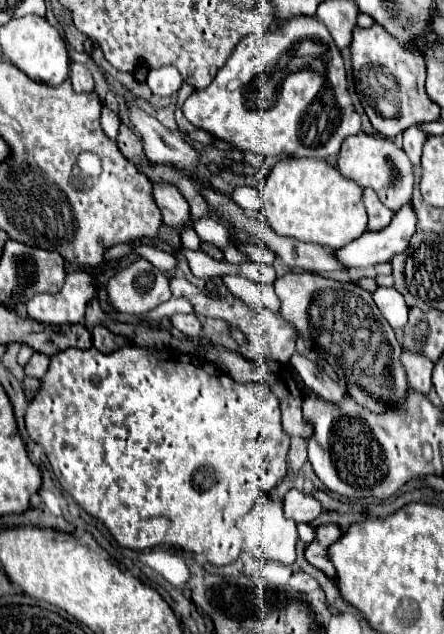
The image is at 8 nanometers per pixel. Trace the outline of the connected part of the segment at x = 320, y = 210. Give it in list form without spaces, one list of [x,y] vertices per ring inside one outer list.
[[[289,157],[275,163],[259,188],[259,195],[261,211],[277,235],[289,235],[337,251],[367,229],[363,189],[355,181],[341,177],[339,169],[323,159]]]

